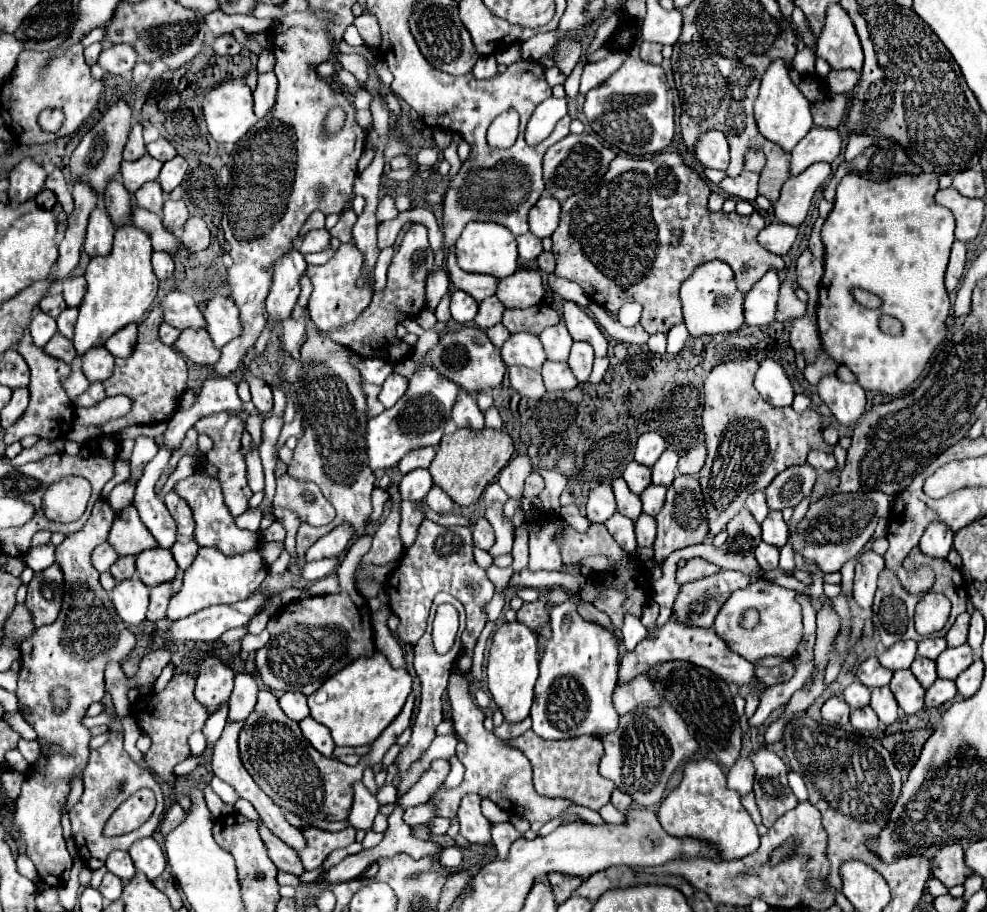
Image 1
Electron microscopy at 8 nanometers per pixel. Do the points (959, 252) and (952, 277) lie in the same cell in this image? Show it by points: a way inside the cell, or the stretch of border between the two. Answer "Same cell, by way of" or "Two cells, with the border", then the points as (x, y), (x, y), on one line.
Same cell, by way of (956, 265)

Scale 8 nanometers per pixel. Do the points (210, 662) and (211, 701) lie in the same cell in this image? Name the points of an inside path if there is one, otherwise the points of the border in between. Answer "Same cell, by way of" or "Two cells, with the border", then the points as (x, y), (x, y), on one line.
Same cell, by way of (210, 701)

